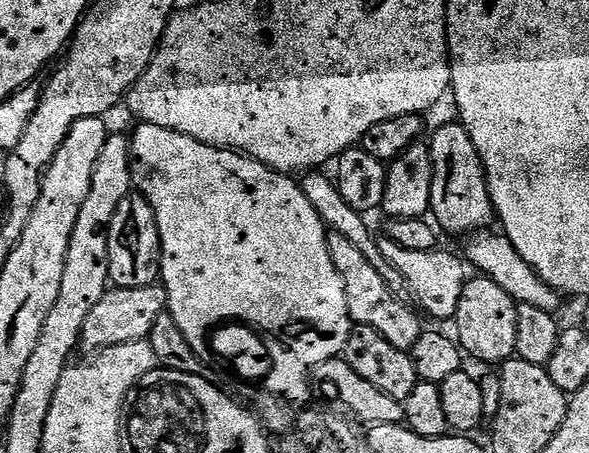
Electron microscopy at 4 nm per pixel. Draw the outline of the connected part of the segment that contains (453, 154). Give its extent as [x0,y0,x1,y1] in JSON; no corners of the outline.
[428,124,496,235]

